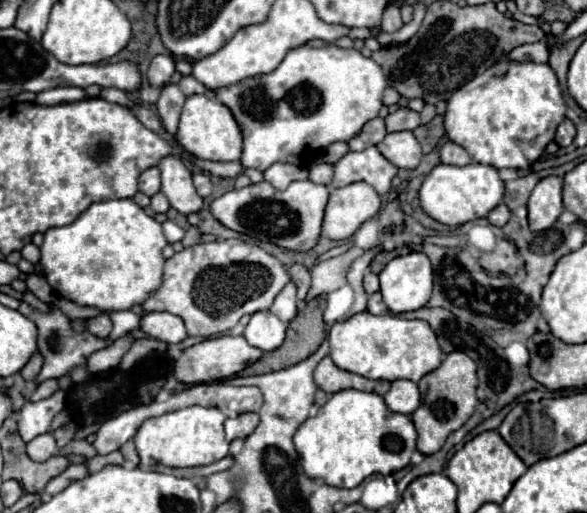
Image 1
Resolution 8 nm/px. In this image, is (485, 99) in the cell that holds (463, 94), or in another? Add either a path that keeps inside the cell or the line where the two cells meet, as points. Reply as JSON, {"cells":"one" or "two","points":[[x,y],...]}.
{"cells":"one","points":[[474,98]]}

